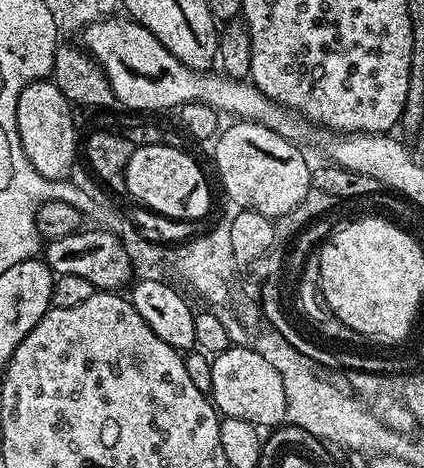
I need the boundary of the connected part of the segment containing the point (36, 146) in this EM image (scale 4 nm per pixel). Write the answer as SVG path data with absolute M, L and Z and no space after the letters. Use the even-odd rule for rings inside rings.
M45 78L27 84L18 94L16 107L16 125L18 138L22 142L22 150L26 150L26 158L42 174L51 180L63 180L68 171L76 164L76 120L72 117L73 105L58 90L51 79Z

